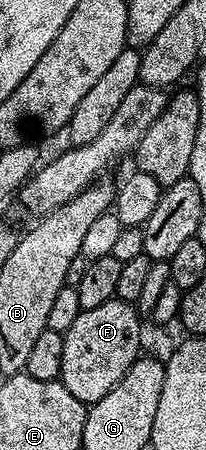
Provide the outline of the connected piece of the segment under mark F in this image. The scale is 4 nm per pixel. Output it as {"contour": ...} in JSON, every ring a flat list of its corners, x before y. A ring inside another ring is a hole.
{"contour":[[114,298,103,302,103,306,82,310,79,318,71,322,71,330,63,333,61,384,87,406,99,402,103,394,111,394,119,378,123,378,123,374,127,374,129,367,137,361,141,352,142,327,143,320,136,307,125,300]]}

